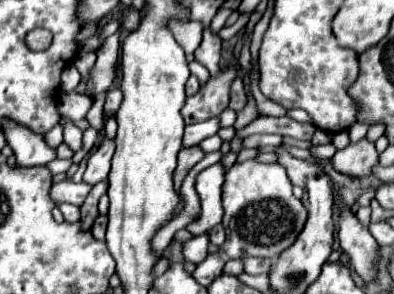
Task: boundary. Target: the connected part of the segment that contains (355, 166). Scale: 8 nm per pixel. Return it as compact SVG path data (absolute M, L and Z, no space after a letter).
M366 138L358 144L348 144L344 150L338 150L332 158L334 170L352 178L364 178L372 174L372 168L378 164L378 152L372 142Z

